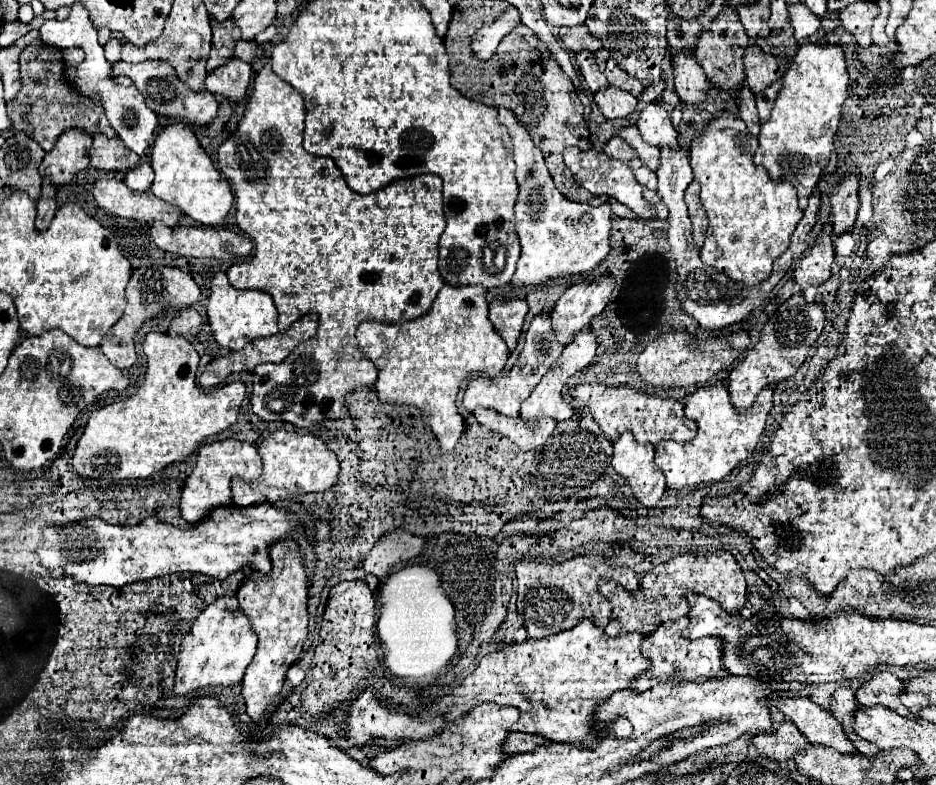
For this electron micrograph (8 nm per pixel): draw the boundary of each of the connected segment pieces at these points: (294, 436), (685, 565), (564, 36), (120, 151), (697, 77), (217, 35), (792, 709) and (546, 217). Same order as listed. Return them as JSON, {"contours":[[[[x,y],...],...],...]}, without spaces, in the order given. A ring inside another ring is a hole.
{"contours":[[[[278,429],[268,435],[264,441],[258,443],[258,453],[262,457],[262,475],[250,483],[244,479],[232,481],[232,501],[238,507],[248,507],[256,503],[278,503],[298,493],[312,493],[312,491],[326,491],[336,485],[340,467],[338,457],[332,453],[326,443],[316,435],[302,435],[296,431]]],[[[680,555],[670,559],[668,563],[662,563],[648,571],[642,577],[642,583],[638,591],[622,591],[618,593],[618,583],[602,579],[598,583],[600,593],[610,601],[612,615],[610,623],[606,625],[608,635],[628,633],[628,631],[640,631],[650,633],[656,625],[662,623],[666,613],[678,613],[678,617],[688,613],[688,605],[684,601],[686,591],[700,591],[700,595],[710,597],[722,605],[726,613],[738,613],[746,603],[746,583],[742,579],[742,569],[736,563],[734,557],[724,555],[710,555],[710,557],[696,557],[696,555]]],[[[586,25],[560,27],[558,35],[560,35],[564,47],[570,49],[572,53],[578,53],[582,49],[590,49],[592,53],[596,53],[598,49],[602,49],[602,41],[598,41],[594,35],[590,35],[590,31],[586,29]]],[[[96,133],[92,145],[92,155],[90,155],[90,167],[100,169],[100,171],[124,171],[124,169],[134,169],[138,163],[138,155],[134,155],[126,145],[122,143],[120,137],[108,139],[102,133]]],[[[680,51],[672,57],[674,65],[674,81],[676,81],[676,93],[680,99],[688,105],[700,105],[704,101],[704,95],[708,91],[708,79],[702,73],[702,67],[694,59],[690,51]]],[[[226,19],[222,23],[218,21],[210,21],[212,25],[212,51],[208,57],[208,71],[230,61],[232,53],[234,53],[234,45],[240,39],[240,29],[234,25],[232,19]]],[[[774,697],[772,701],[774,701],[774,705],[786,715],[786,719],[792,721],[792,723],[800,729],[800,733],[808,737],[808,741],[810,741],[812,745],[834,747],[834,749],[838,749],[840,753],[850,753],[850,751],[856,753],[856,749],[854,749],[854,745],[848,741],[848,737],[846,737],[842,725],[840,725],[826,709],[822,709],[818,703],[814,703],[812,699],[808,699],[808,697],[796,697],[796,699],[780,699],[780,697]]],[[[498,107],[498,119],[508,127],[512,135],[516,181],[520,189],[516,201],[516,231],[520,237],[522,255],[518,259],[512,285],[538,285],[560,275],[588,273],[590,269],[598,267],[610,253],[610,205],[604,203],[600,207],[592,207],[586,203],[572,203],[562,197],[544,165],[542,151],[532,143],[526,127],[516,119],[512,111],[504,107]]]]}

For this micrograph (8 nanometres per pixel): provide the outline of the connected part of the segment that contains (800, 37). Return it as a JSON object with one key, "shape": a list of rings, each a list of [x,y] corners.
{"shape":[[[802,1],[796,5],[788,5],[788,15],[794,27],[796,41],[804,41],[806,37],[812,37],[820,27],[820,19],[814,17],[814,13]]]}

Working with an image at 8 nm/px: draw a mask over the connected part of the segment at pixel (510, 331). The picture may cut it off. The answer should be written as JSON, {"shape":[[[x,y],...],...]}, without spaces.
{"shape":[[[496,297],[490,301],[490,321],[498,329],[510,351],[514,351],[516,347],[526,313],[528,313],[526,299]]]}

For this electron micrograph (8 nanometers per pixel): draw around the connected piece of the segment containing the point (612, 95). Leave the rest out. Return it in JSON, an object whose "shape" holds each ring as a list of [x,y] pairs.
{"shape":[[[606,85],[598,93],[594,93],[594,101],[600,107],[600,111],[604,113],[604,117],[608,119],[626,117],[634,113],[636,103],[638,103],[636,97],[632,97],[628,91],[622,91],[614,85]]]}

